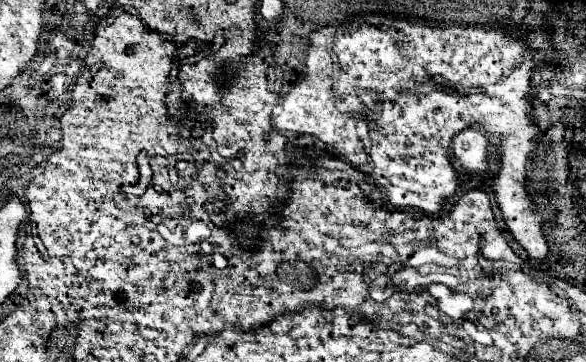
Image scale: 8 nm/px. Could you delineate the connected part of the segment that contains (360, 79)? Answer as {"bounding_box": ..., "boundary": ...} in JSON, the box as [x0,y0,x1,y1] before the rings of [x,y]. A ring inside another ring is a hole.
{"bounding_box":[274,19,548,259],"boundary":[[[382,19],[380,27],[368,23],[362,23],[362,27],[359,25],[356,28],[355,23],[346,27],[344,25],[320,27],[320,31],[312,33],[312,45],[307,53],[306,73],[302,82],[295,83],[290,93],[284,95],[280,103],[282,111],[276,115],[274,126],[279,131],[298,131],[298,133],[316,135],[320,141],[336,147],[340,155],[352,159],[354,167],[360,169],[362,173],[372,171],[372,177],[376,179],[378,187],[386,195],[388,207],[438,213],[442,201],[454,193],[454,171],[448,161],[450,141],[460,129],[480,123],[486,131],[502,139],[498,151],[500,173],[492,179],[490,185],[496,193],[496,201],[504,213],[506,225],[514,235],[514,239],[528,251],[530,257],[544,259],[548,255],[548,245],[540,229],[540,219],[534,215],[534,207],[526,197],[526,165],[530,151],[534,149],[534,139],[538,137],[538,129],[536,125],[528,127],[526,123],[520,123],[520,121],[534,121],[530,109],[530,97],[528,97],[532,67],[534,61],[532,61],[532,53],[526,47],[526,41],[506,37],[502,31],[486,31],[486,29],[454,27],[454,25],[440,27],[440,25],[394,21],[394,19]],[[330,43],[333,52],[338,55],[340,68],[335,69],[333,59],[330,59]],[[348,93],[358,95],[370,107],[370,111],[362,113],[362,119],[368,119],[368,123],[360,119],[360,113],[353,111],[342,113],[336,109],[336,100],[340,97],[345,99]],[[376,93],[382,93],[380,109],[374,109]],[[364,135],[370,135],[370,151],[368,151],[368,143],[364,143]]]}

